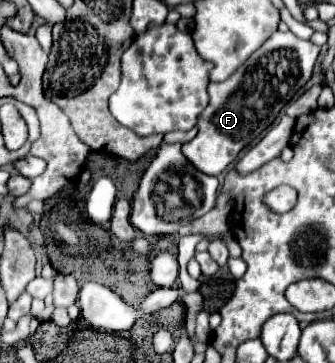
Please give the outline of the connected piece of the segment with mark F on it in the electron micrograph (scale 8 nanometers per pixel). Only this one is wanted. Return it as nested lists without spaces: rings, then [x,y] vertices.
[[[276,31],[230,79],[210,83],[210,103],[198,117],[198,135],[182,145],[182,153],[188,161],[206,175],[220,175],[248,143],[270,127],[290,97],[294,97],[308,83],[318,53],[318,45],[302,41],[290,31]]]

